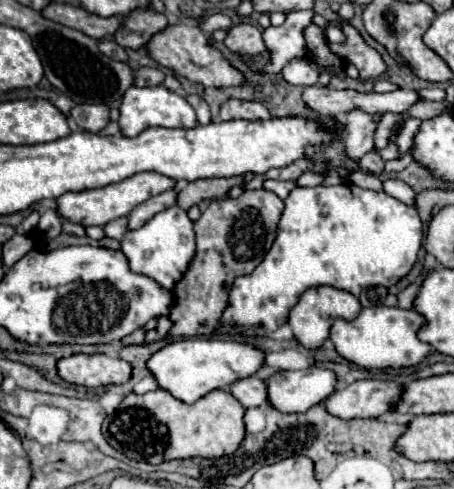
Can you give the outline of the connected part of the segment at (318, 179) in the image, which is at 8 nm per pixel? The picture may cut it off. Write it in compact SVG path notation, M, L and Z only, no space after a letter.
M306 171L306 173L304 173L296 183L298 183L300 187L316 187L316 185L322 183L324 177L328 177L328 175L312 175L310 171Z

